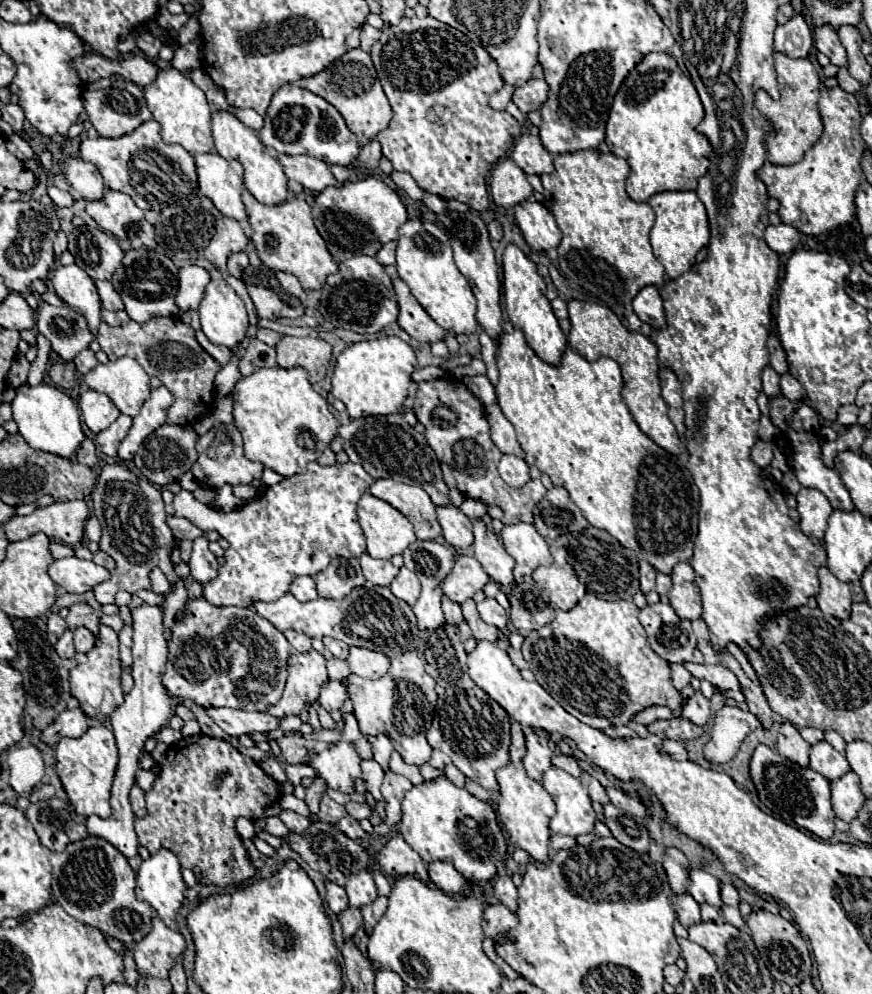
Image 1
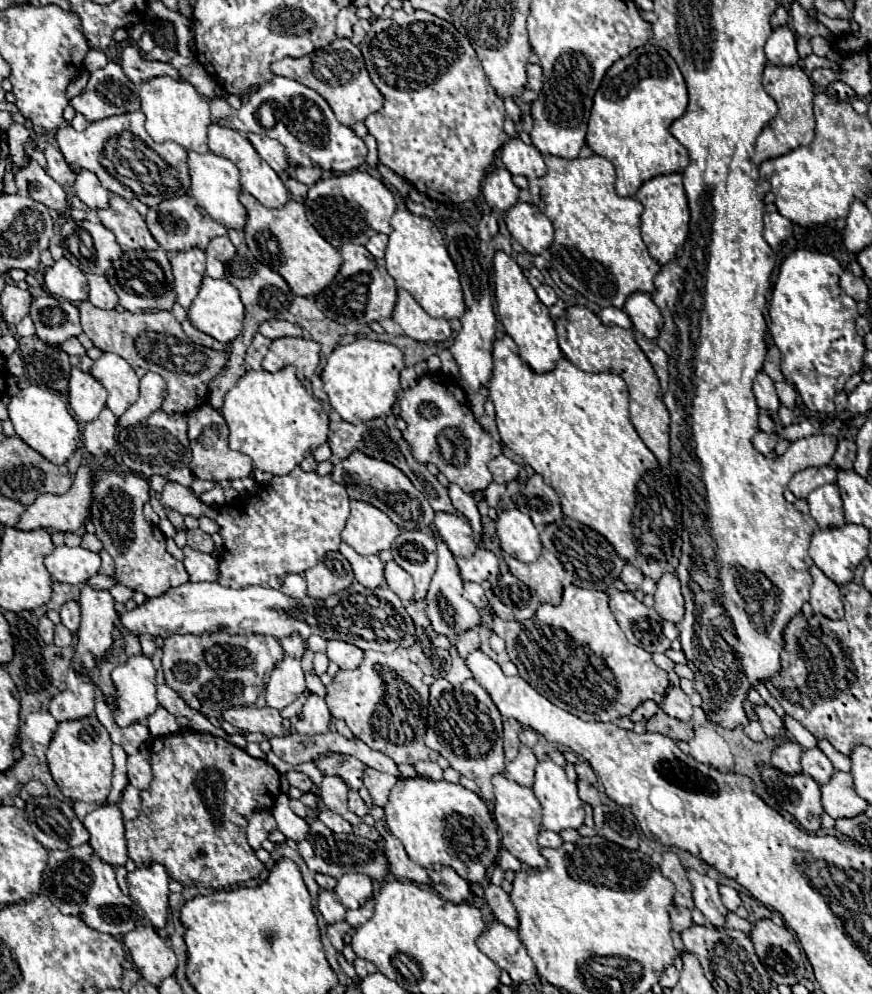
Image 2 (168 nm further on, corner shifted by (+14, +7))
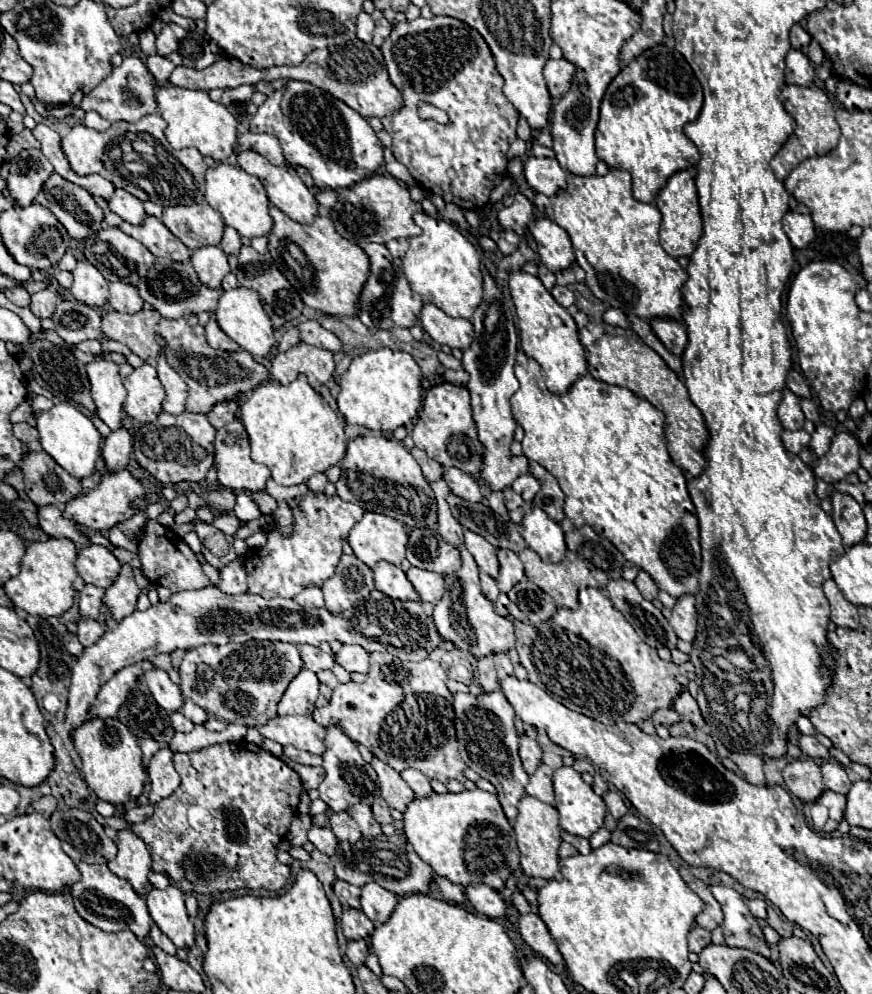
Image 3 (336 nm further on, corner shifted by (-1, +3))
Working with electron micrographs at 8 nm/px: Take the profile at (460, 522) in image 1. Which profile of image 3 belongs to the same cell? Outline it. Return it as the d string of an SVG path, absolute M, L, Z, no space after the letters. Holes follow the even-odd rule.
M464 529L464 543L466 543L466 549L472 553L474 561L478 563L478 567L490 577L498 577L500 563L496 559L496 547L492 547L484 537L468 529Z

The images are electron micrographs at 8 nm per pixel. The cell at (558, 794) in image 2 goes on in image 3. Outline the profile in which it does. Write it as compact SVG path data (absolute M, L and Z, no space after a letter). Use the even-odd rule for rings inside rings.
M560 767L554 771L556 809L560 813L560 827L570 835L590 837L602 825L608 807L600 795L584 783L582 775L572 767Z

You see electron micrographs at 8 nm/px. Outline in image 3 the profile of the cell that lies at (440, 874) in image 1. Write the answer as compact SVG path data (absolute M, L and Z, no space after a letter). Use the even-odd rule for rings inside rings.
M476 883L472 887L466 887L466 899L476 913L486 915L490 919L502 917L506 913L506 903L500 897L500 893L490 889L484 883Z

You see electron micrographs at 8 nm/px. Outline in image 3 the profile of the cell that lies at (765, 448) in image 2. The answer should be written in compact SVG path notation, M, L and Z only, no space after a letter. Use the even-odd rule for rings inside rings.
M800 429L800 431L784 431L784 433L782 433L782 443L784 443L784 447L786 447L788 451L800 453L804 447L808 447L810 435L808 435L804 429Z

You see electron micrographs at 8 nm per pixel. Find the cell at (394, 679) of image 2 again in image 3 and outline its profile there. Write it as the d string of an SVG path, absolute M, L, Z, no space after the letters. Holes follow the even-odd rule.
M370 653L368 679L364 683L352 681L346 685L338 685L332 691L330 701L324 707L314 709L312 717L322 727L328 727L328 725L340 727L344 735L368 747L372 755L376 755L380 761L384 761L398 773L404 769L418 769L428 779L436 779L440 783L448 783L450 779L458 779L464 783L466 763L458 751L452 693L446 687L446 679L448 675L444 667L432 659L412 663L412 661L402 661L390 653Z

